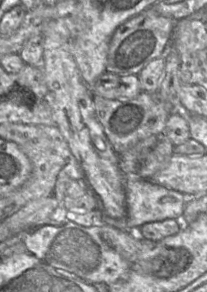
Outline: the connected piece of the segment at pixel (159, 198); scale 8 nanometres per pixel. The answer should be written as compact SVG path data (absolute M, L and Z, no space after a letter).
M125 177L125 218L112 219L103 216L103 223L118 229L138 233L145 223L166 219L181 220L187 197L175 190L151 182L149 179Z

